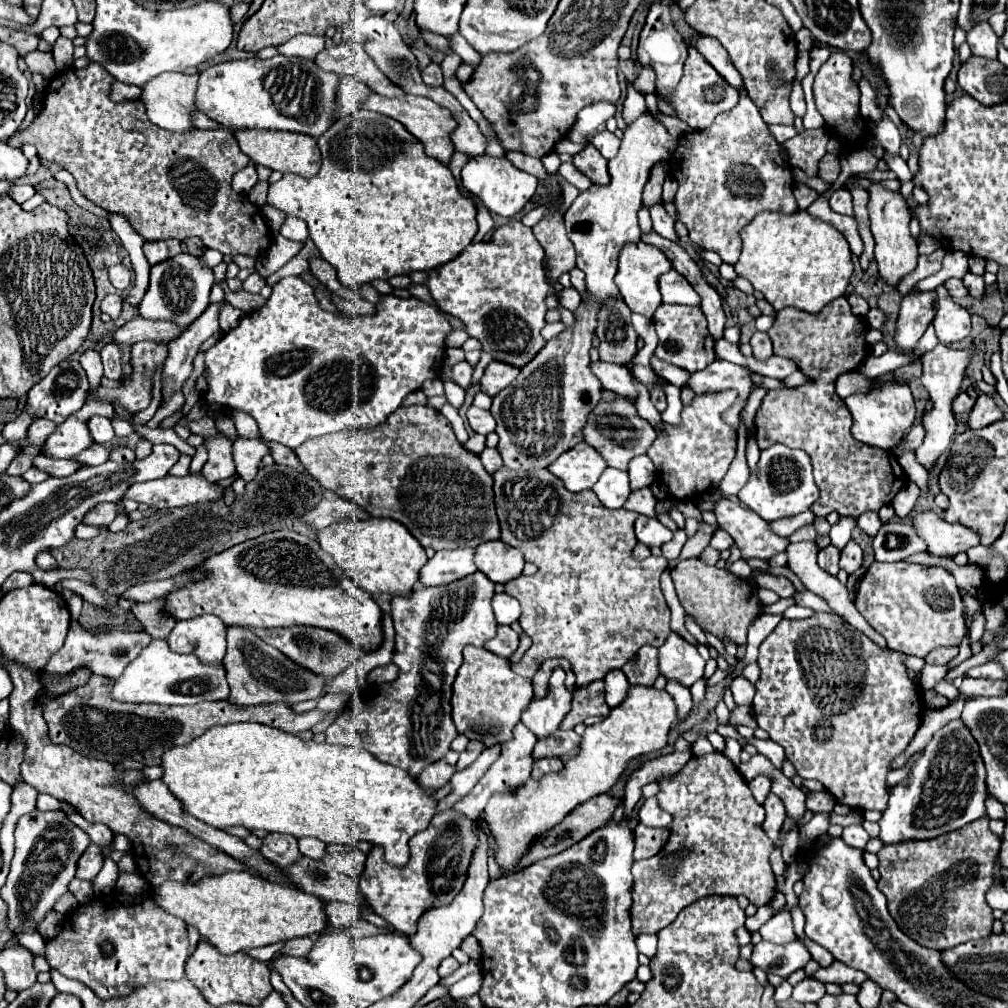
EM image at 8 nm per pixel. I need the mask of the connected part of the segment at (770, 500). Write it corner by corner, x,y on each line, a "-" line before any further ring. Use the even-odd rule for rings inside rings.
773,444
761,452
757,470
751,472
749,482
739,490
739,500
757,512
763,520
777,520
809,510
819,498
819,488
813,480
813,468
809,454
799,448
789,448
783,444

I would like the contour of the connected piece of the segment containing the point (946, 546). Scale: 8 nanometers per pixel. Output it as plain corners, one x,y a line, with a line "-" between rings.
919,512
911,518
911,524
919,538
925,540
931,556
953,558
957,552
967,552
971,546
979,544
977,532
961,524
949,524
937,516
937,512

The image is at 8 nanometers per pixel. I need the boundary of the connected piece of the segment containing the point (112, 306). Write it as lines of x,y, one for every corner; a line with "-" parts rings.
105,296
103,302
101,302
101,312
109,314
113,320
117,320
121,316
121,306
123,306
123,300
121,296

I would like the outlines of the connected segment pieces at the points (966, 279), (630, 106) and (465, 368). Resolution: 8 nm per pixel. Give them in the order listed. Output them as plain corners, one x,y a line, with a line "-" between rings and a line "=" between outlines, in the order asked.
967,272
967,274
963,276
963,284
965,284
965,288
969,290
969,294
973,294
973,296
977,296
977,298
985,292
985,282
983,282
983,278
977,276
977,274
=
629,86
629,90
627,90
627,98
625,98
625,104
623,104
623,118
625,118
625,122
629,124
629,122
633,122
637,116
641,116
643,112
645,112
645,98
633,88
633,86
=
463,360
463,362
459,362
459,364
453,366
453,380
455,380
457,384
461,384
463,388
467,388
467,386
471,384
473,370
475,370
475,368
473,368
467,360

